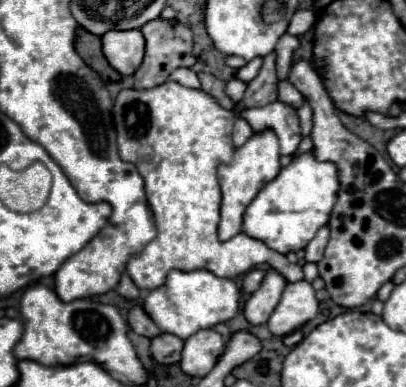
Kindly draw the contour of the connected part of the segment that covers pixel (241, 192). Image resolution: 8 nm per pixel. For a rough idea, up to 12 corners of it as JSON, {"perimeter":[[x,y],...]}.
{"perimeter":[[255,132],[219,164],[219,240],[241,232],[243,212],[279,174],[279,140]]}

